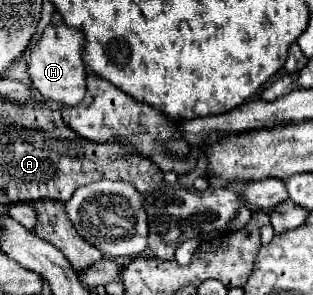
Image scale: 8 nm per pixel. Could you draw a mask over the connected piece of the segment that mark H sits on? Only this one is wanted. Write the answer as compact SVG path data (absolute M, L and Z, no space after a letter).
M49 24L39 40L39 46L31 52L29 74L31 74L33 86L47 100L61 102L63 106L81 104L87 92L87 72L83 62L83 50L85 50L85 36L81 30L69 28L65 24L59 24L59 26Z

